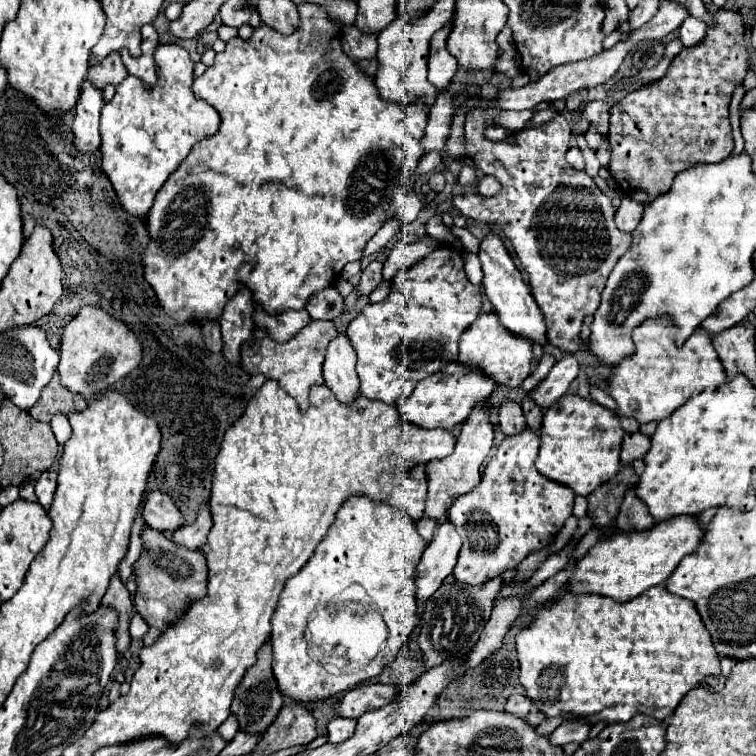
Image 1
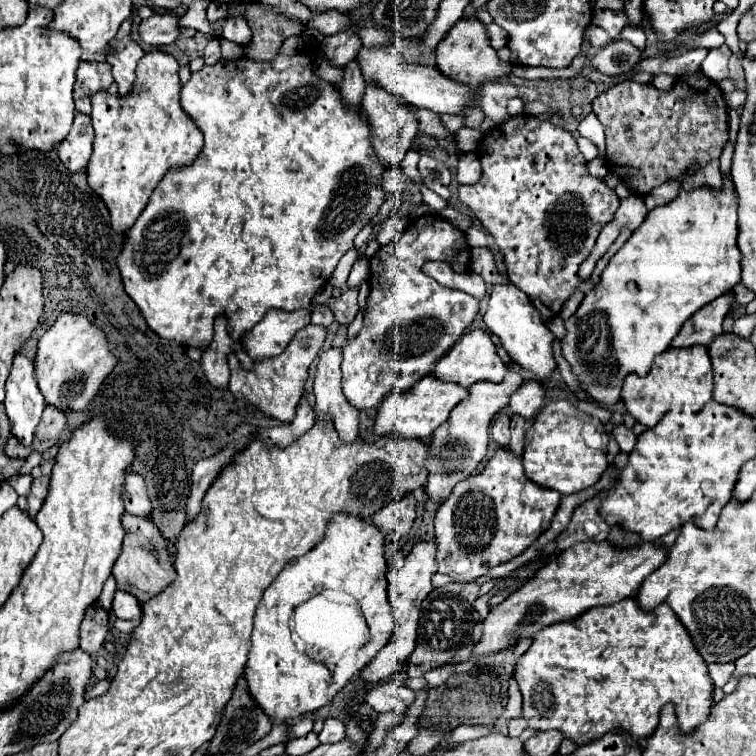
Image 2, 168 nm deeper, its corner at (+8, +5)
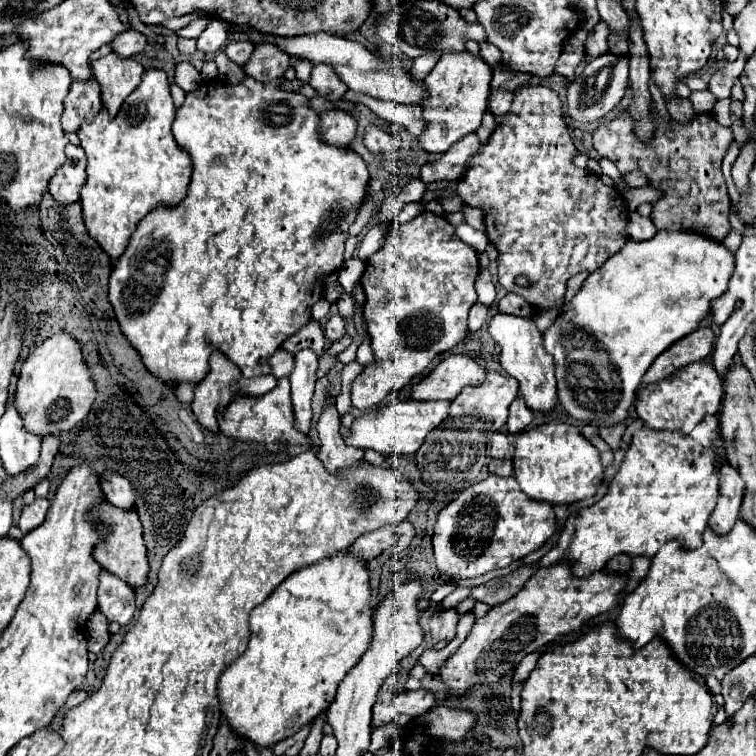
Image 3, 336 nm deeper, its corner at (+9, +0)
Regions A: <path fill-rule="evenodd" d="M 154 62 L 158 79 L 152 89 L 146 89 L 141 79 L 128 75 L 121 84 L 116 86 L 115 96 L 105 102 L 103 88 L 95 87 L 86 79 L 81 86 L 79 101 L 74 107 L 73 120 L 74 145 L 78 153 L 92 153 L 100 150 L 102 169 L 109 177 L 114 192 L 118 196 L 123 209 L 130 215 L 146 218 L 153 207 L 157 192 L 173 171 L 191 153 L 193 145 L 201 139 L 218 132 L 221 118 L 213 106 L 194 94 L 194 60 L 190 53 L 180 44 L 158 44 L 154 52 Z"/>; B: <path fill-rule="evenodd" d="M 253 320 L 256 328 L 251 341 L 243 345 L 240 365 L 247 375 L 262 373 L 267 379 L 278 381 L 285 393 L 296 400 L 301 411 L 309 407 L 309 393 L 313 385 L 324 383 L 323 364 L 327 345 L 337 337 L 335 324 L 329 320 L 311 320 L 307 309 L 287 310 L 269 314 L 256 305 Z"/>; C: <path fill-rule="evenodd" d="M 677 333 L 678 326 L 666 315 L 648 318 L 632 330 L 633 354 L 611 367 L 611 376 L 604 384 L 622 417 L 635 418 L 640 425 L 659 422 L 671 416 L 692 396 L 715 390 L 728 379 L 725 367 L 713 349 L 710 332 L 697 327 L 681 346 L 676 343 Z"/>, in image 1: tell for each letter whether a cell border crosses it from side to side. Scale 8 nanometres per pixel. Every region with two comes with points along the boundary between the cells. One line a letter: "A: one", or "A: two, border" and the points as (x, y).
A: two, border (105, 102), (99, 114), (99, 135), (101, 140), (98, 149)
B: two, border (312, 321), (301, 327), (289, 339), (283, 342), (274, 339), (263, 326), (256, 327)
C: one

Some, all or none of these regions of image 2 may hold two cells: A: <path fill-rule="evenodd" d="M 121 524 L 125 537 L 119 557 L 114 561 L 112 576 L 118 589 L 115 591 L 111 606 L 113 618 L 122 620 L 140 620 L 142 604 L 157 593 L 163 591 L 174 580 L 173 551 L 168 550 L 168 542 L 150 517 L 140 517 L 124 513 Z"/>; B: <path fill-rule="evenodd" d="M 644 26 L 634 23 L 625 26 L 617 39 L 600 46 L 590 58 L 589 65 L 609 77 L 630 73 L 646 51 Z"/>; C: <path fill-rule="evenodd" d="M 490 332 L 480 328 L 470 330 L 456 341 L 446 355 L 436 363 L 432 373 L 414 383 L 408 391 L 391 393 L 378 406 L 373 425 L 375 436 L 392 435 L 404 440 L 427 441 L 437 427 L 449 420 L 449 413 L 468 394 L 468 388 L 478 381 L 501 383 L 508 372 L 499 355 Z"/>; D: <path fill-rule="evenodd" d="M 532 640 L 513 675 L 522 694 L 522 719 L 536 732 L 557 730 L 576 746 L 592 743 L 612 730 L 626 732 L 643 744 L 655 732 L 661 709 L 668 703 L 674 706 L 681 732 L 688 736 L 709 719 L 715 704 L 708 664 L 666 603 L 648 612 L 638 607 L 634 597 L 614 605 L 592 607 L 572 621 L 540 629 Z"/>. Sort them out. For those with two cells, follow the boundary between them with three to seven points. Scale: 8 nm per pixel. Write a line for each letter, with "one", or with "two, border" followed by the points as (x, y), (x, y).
A: two, border (118, 589), (123, 588), (130, 592), (141, 604)
B: two, border (620, 36), (627, 39), (641, 52)
C: two, border (430, 373), (440, 380), (460, 384), (467, 388)
D: one

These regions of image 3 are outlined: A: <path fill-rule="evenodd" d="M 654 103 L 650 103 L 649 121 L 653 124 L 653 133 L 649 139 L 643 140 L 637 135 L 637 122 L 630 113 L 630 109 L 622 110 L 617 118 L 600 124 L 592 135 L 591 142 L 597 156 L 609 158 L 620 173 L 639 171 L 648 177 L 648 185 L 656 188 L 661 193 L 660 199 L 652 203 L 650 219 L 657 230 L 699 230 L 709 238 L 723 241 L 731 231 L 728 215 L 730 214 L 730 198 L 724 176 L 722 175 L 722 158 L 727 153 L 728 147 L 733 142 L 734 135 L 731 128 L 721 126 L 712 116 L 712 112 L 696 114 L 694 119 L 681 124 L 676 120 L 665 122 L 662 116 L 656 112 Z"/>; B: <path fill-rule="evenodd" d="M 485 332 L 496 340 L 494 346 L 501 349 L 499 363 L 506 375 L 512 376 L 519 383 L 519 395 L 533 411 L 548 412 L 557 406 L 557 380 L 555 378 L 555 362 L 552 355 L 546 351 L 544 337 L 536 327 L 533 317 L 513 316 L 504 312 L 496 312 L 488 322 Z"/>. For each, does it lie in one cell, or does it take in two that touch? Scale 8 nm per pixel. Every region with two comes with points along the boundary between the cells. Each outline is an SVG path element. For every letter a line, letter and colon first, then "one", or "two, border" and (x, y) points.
A: one
B: one

